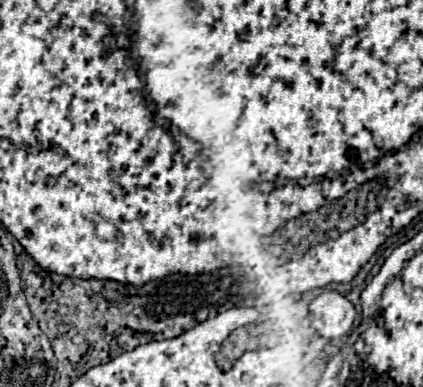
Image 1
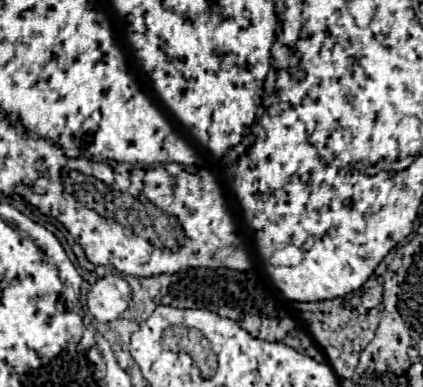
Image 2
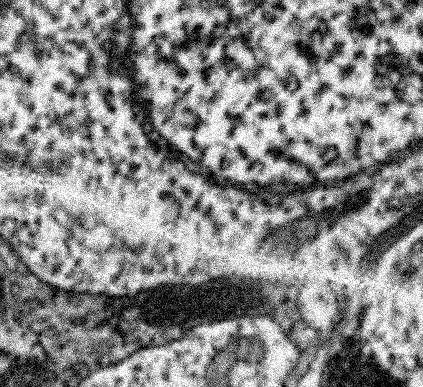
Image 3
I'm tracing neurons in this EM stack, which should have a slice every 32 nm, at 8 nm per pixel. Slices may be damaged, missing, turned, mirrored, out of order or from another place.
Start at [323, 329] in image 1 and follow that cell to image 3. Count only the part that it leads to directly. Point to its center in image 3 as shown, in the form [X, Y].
[316, 306]

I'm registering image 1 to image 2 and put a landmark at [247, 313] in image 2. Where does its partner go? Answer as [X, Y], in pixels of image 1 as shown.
[188, 314]

